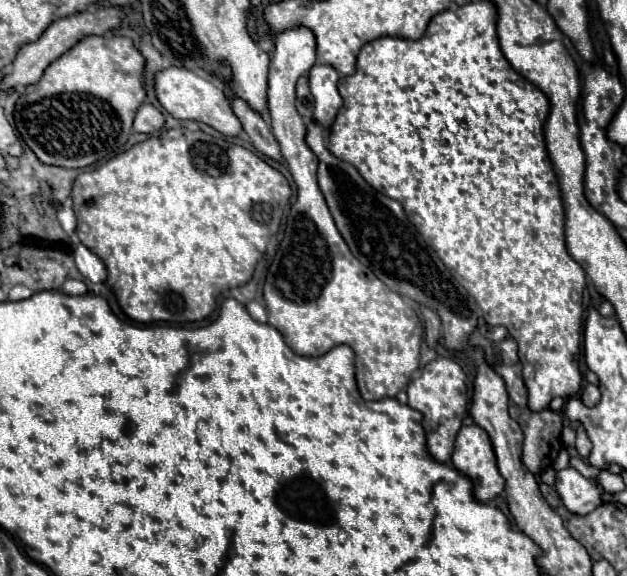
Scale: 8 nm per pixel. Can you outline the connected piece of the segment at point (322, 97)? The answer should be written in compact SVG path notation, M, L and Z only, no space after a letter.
M315 63L311 67L309 85L311 85L311 93L315 97L315 113L313 113L313 117L325 129L333 123L333 119L337 115L337 109L343 103L341 95L337 91L337 81L339 81L339 73L331 65Z

